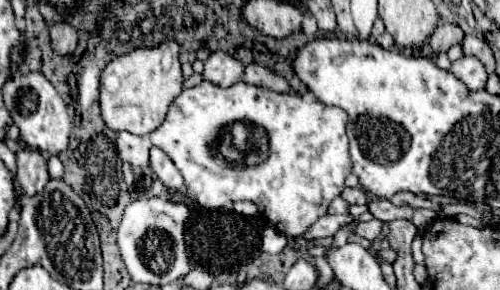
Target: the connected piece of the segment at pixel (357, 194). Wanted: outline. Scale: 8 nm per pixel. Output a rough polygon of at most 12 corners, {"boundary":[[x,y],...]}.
{"boundary":[[345,187],[341,195],[349,203],[365,205],[367,191]]}

